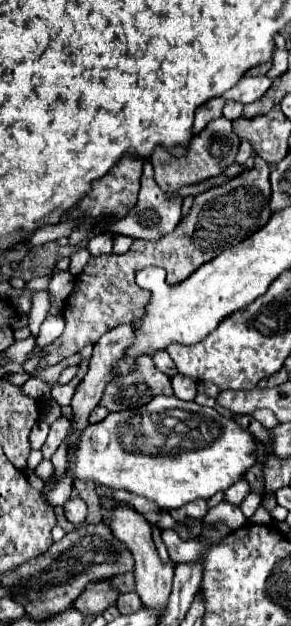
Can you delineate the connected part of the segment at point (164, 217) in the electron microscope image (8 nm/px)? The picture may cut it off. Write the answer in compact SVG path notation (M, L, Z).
M146 162L144 164L144 174L142 174L142 188L140 188L140 196L136 206L128 212L128 216L124 216L122 220L118 220L116 224L110 224L108 230L116 232L116 234L124 234L136 240L158 240L164 234L170 234L182 220L182 198L180 196L172 196L168 198L160 186L156 186L154 182L154 172L152 172L152 164Z

